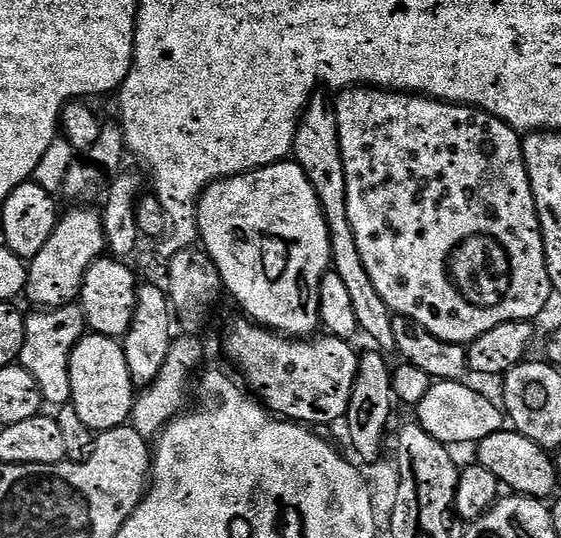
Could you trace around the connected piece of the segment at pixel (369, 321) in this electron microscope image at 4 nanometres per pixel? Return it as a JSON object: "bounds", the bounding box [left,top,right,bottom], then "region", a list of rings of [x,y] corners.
{"bounds":[292,95,398,355],"region":[[[318,95],[310,96],[301,122],[297,124],[297,134],[293,140],[292,160],[307,175],[311,187],[315,187],[315,195],[319,195],[319,203],[323,207],[323,215],[329,232],[329,255],[331,269],[343,279],[347,292],[351,295],[351,303],[355,307],[355,319],[358,330],[366,333],[374,341],[382,354],[390,355],[398,352],[395,343],[395,327],[392,309],[383,303],[383,295],[375,291],[375,283],[371,283],[371,275],[367,275],[367,267],[363,267],[363,255],[359,253],[359,243],[355,243],[355,231],[347,219],[347,175],[341,158],[339,147],[339,127],[337,115],[332,104],[329,105]]]}

